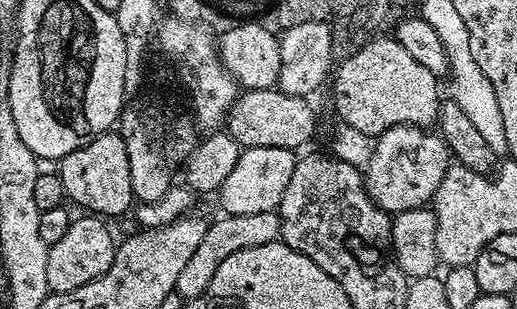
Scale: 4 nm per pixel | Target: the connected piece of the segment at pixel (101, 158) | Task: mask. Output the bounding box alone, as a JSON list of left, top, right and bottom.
[56,132,136,219]

